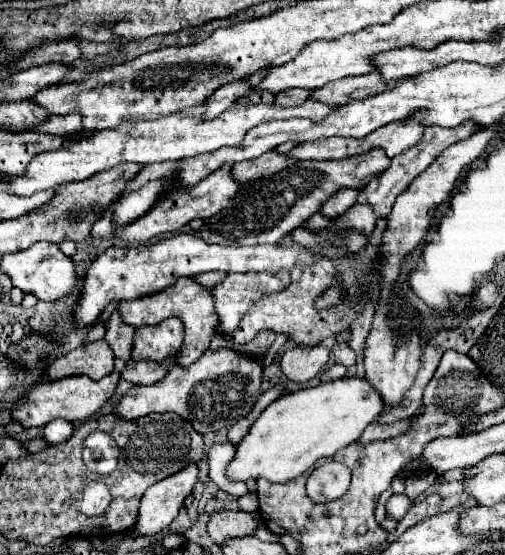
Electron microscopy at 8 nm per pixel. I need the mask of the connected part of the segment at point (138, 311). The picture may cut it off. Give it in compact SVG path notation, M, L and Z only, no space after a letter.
M180 278L176 280L172 286L156 292L156 294L148 294L148 296L140 296L134 300L122 300L118 304L118 312L124 324L128 326L144 326L144 324L160 324L166 318L180 318L186 330L186 340L182 346L182 352L176 360L176 364L180 366L188 366L192 362L196 362L210 346L210 340L216 336L216 312L214 312L214 302L212 296L208 292L208 288L200 286L198 282L194 282L192 278Z

